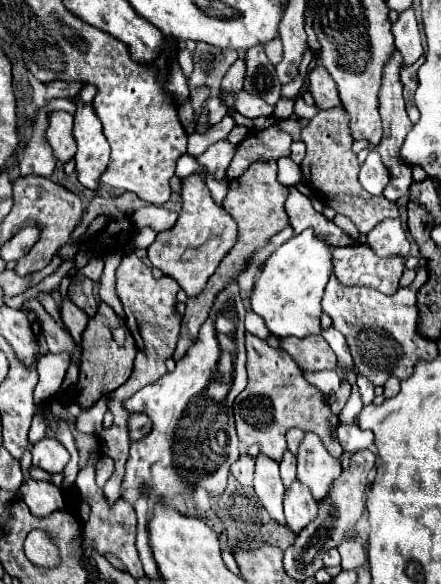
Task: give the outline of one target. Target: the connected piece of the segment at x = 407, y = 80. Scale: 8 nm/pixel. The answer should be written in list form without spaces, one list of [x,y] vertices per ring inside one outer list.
[[[425,55],[419,57],[419,61],[415,65],[407,65],[401,69],[401,83],[403,83],[403,97],[407,103],[407,113],[411,117],[413,123],[417,123],[419,119],[419,111],[415,107],[415,89],[417,89],[417,69],[425,63]]]

